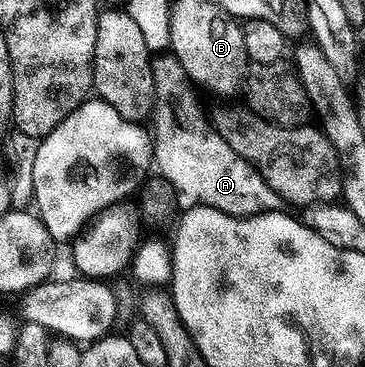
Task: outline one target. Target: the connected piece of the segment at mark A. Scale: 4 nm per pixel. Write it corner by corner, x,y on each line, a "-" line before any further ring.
166,52
163,58
155,57
150,67
154,77
152,162
160,177
172,184
179,207
188,211
193,206
207,206
237,218
281,211
282,197
251,162
236,156
224,144
222,137
211,128
207,115
194,107
190,99
192,86
180,60

